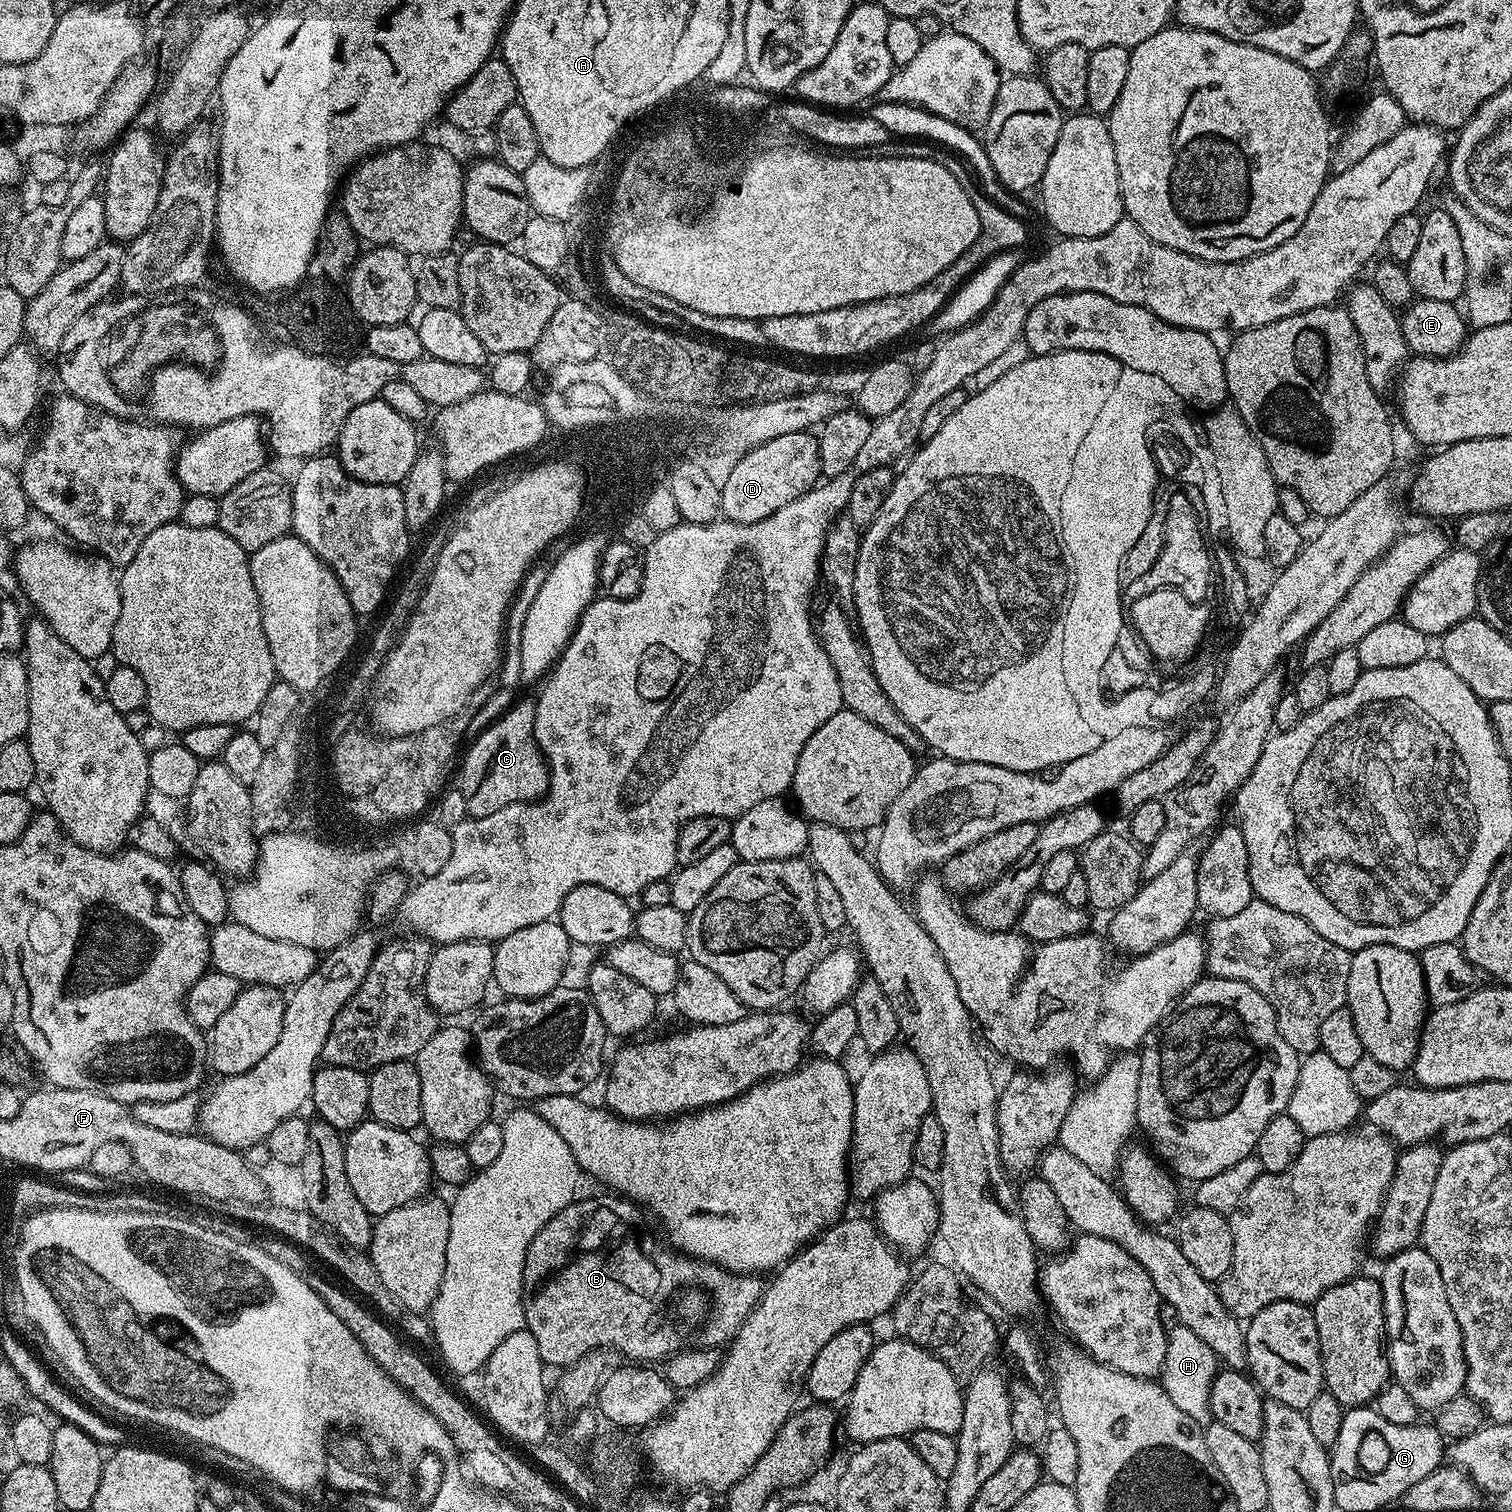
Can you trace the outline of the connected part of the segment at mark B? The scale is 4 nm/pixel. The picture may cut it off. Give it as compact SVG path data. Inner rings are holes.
M604 1194L597 1200L583 1200L577 1198L572 1203L567 1204L530 1242L528 1253L524 1259L524 1328L534 1336L538 1342L538 1350L545 1365L560 1364L567 1366L574 1363L582 1354L586 1354L595 1348L614 1348L620 1353L621 1357L630 1359L632 1362L657 1362L663 1361L665 1357L674 1352L682 1352L686 1348L720 1348L727 1345L736 1331L744 1325L744 1319L756 1308L756 1304L764 1296L766 1287L765 1281L756 1274L733 1274L720 1268L716 1264L711 1264L708 1260L695 1260L692 1256L686 1256L683 1252L671 1247L660 1245L660 1240L644 1225L642 1209L639 1204L632 1203L627 1198L621 1198L616 1194ZM540 1268L552 1268L552 1280L548 1284L540 1284Z

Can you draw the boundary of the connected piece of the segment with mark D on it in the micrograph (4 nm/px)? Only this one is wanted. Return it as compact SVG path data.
M811 431L785 434L771 438L765 444L759 444L739 457L741 460L728 472L728 477L720 484L720 510L723 519L733 520L736 524L753 524L770 518L774 510L782 510L794 498L802 498L811 488L816 487L821 479L820 442Z

